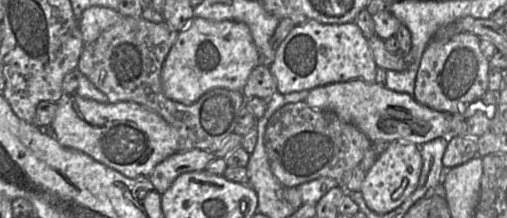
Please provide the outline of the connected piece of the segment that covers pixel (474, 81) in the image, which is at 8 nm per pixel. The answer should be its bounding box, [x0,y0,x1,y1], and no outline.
[414,33,489,113]

